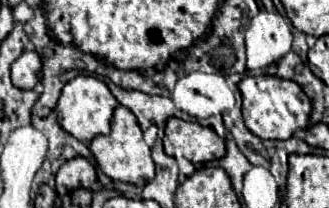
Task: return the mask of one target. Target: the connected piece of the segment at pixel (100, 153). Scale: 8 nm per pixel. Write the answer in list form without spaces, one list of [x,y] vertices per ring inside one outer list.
[[[119,106],[113,112],[111,132],[107,136],[95,136],[89,144],[89,150],[95,156],[103,174],[109,176],[111,180],[119,180],[119,182],[127,182],[127,184],[135,184],[135,186],[143,188],[155,176],[155,164],[151,158],[151,148],[143,140],[143,130],[139,128],[135,114],[125,106]]]

